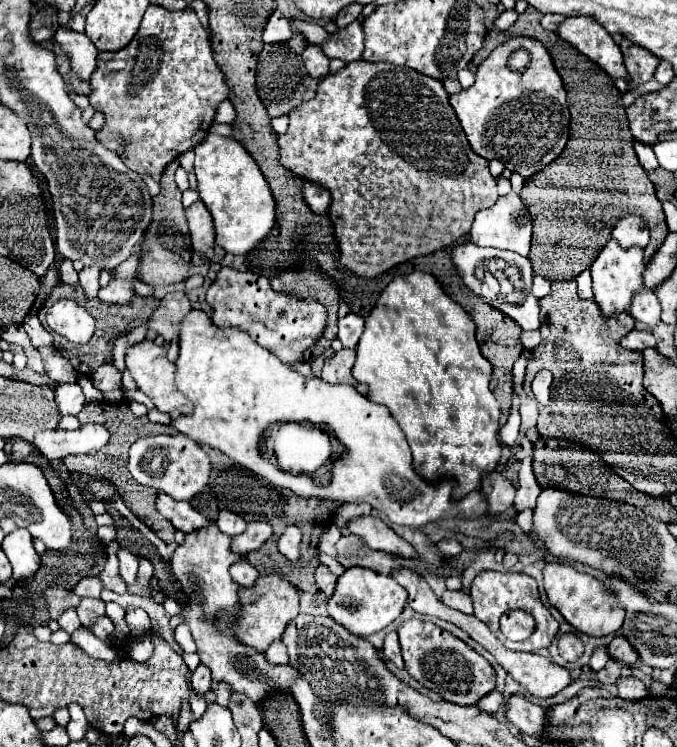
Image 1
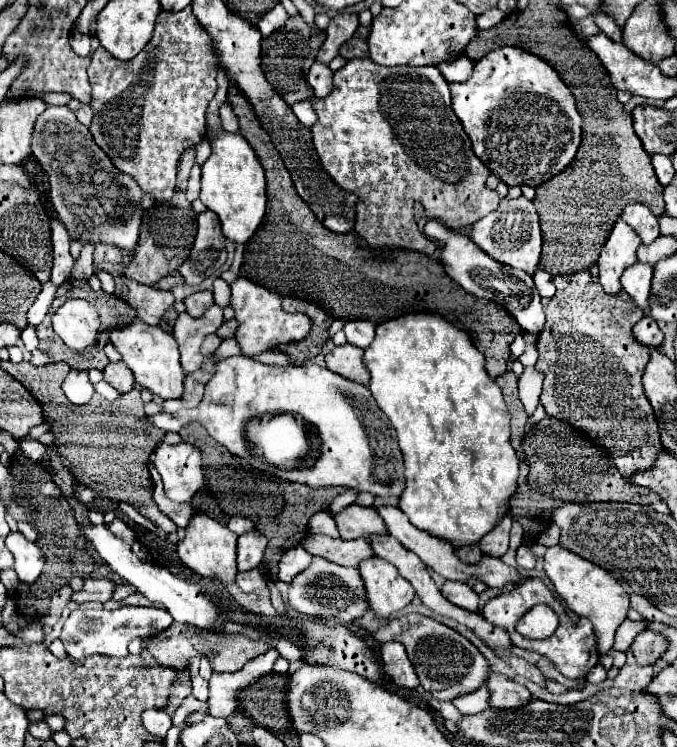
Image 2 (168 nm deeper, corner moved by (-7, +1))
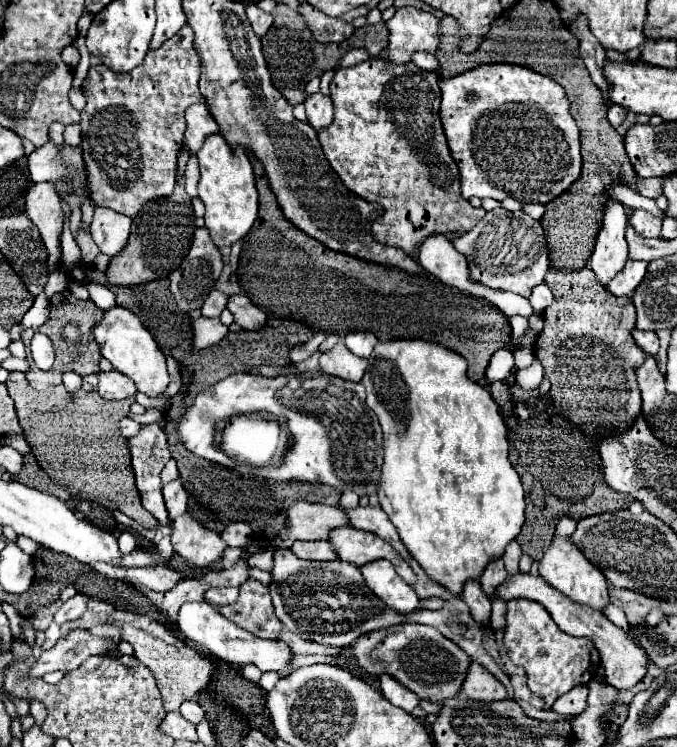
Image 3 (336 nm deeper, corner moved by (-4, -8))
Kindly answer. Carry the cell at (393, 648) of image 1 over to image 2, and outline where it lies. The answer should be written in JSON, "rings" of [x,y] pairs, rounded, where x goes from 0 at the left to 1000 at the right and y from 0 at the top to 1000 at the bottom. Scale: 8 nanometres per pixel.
{"rings":[[[570,859],[561,867],[561,881],[564,881],[564,894],[567,902],[594,921],[612,924],[620,918],[620,910],[600,878],[600,870],[588,859]]]}

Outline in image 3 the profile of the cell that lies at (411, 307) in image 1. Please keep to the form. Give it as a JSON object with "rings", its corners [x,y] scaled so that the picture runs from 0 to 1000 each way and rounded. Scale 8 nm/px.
{"rings":[[[583,454],[583,456],[569,456],[557,459],[548,478],[545,478],[545,491],[542,499],[533,510],[542,521],[542,542],[554,550],[566,585],[569,585],[569,617],[566,617],[566,641],[560,652],[560,671],[563,681],[575,689],[578,700],[586,705],[592,724],[604,735],[604,740],[619,751],[619,756],[631,764],[631,770],[651,783],[657,783],[663,791],[672,797],[681,797],[684,780],[690,775],[705,775],[713,767],[713,759],[728,748],[740,746],[749,727],[764,719],[770,711],[770,703],[775,697],[775,668],[773,668],[773,652],[764,631],[758,628],[752,617],[752,593],[749,593],[749,572],[743,566],[743,558],[737,556],[737,545],[722,529],[722,523],[705,513],[699,513],[690,505],[690,483],[678,478],[675,473],[666,473],[666,467],[654,467],[651,462],[643,462],[637,456],[601,456],[601,454]]]}

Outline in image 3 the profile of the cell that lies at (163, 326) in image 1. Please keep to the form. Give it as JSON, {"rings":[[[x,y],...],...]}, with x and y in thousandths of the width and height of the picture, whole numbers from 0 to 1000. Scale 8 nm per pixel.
{"rings":[[[312,390],[306,403],[297,411],[297,422],[300,424],[323,424],[332,411],[335,411],[335,395],[329,395],[323,390]]]}

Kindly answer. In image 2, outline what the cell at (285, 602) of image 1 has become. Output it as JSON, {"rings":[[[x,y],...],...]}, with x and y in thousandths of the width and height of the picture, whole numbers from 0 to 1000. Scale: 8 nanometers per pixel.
{"rings":[[[257,833],[254,838],[248,838],[242,846],[236,849],[227,849],[222,854],[222,862],[219,862],[219,873],[230,881],[230,886],[236,892],[245,892],[245,894],[254,894],[260,900],[260,908],[254,918],[251,918],[251,937],[245,942],[245,953],[254,959],[260,953],[260,948],[269,942],[269,937],[281,929],[281,905],[275,905],[275,897],[281,892],[281,884],[287,878],[307,878],[310,889],[313,889],[313,897],[316,900],[349,900],[355,897],[366,884],[378,881],[381,876],[393,873],[396,867],[402,867],[396,859],[390,857],[381,857],[381,859],[372,859],[355,849],[337,849],[337,851],[316,851],[310,846],[292,846],[290,841],[281,841],[275,835],[263,835]]]}

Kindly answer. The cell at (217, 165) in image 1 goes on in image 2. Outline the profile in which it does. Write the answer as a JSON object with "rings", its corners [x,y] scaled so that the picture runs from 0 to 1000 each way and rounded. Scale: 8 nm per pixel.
{"rings":[[[304,177],[304,187],[313,195],[310,212],[298,222],[298,260],[295,268],[301,276],[322,286],[328,313],[349,324],[360,327],[384,303],[387,289],[393,286],[393,241],[387,222],[363,187],[349,177]]]}

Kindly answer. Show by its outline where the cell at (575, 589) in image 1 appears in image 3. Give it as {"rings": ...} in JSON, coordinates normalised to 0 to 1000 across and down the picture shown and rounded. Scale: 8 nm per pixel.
{"rings":[[[840,719],[835,722],[817,722],[805,746],[796,754],[796,770],[826,794],[832,794],[835,799],[861,807],[873,815],[885,815],[891,818],[900,810],[900,794],[897,794],[897,775],[891,772],[891,767],[873,756],[861,740],[840,724]]]}

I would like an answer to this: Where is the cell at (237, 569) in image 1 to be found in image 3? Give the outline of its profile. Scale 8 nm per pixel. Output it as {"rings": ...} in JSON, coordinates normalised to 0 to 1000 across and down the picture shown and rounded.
{"rings":[[[315,786],[303,791],[303,802],[315,810],[341,810],[341,805],[347,805],[350,799],[353,799],[350,786]]]}

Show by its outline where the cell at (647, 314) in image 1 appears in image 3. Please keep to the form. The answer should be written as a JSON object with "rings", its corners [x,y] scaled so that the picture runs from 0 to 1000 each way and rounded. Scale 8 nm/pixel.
{"rings":[[[926,349],[920,363],[908,368],[908,373],[897,382],[897,390],[905,390],[911,398],[932,398],[944,379],[950,376],[956,365],[956,352],[953,349]]]}

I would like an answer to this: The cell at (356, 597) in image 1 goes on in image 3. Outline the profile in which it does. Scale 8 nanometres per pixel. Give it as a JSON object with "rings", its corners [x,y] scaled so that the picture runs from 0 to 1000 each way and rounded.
{"rings":[[[569,748],[548,751],[542,756],[533,756],[530,764],[539,772],[542,786],[581,818],[601,823],[616,815],[619,810],[616,794],[595,780],[595,775],[583,767],[575,751]]]}

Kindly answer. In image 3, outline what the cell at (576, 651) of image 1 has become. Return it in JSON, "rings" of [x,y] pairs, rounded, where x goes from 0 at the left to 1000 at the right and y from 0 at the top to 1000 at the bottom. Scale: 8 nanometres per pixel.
{"rings":[[[749,805],[746,829],[749,839],[743,863],[749,869],[749,877],[761,890],[775,893],[781,922],[790,930],[799,930],[811,946],[832,928],[843,925],[852,917],[867,917],[879,906],[879,898],[885,896],[885,871],[879,869],[876,858],[867,853],[843,853],[832,847],[820,837],[808,815],[802,815],[802,810],[796,810],[793,805]]]}

